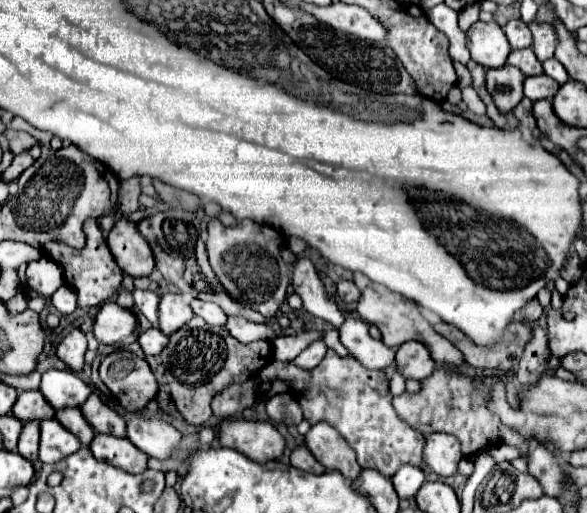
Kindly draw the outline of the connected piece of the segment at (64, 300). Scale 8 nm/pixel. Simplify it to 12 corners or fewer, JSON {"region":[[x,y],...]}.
{"region":[[70,285],[52,295],[58,313],[70,315],[78,307],[78,297]]}

